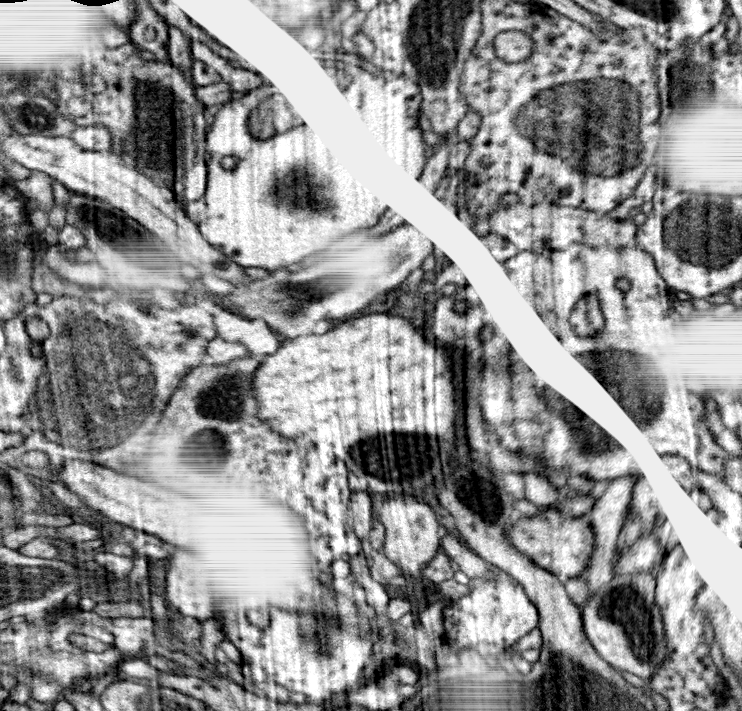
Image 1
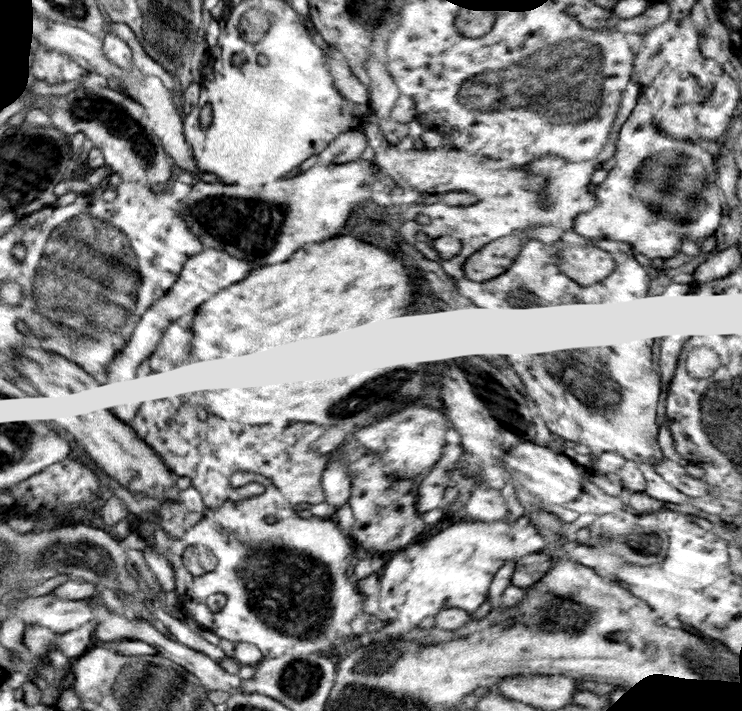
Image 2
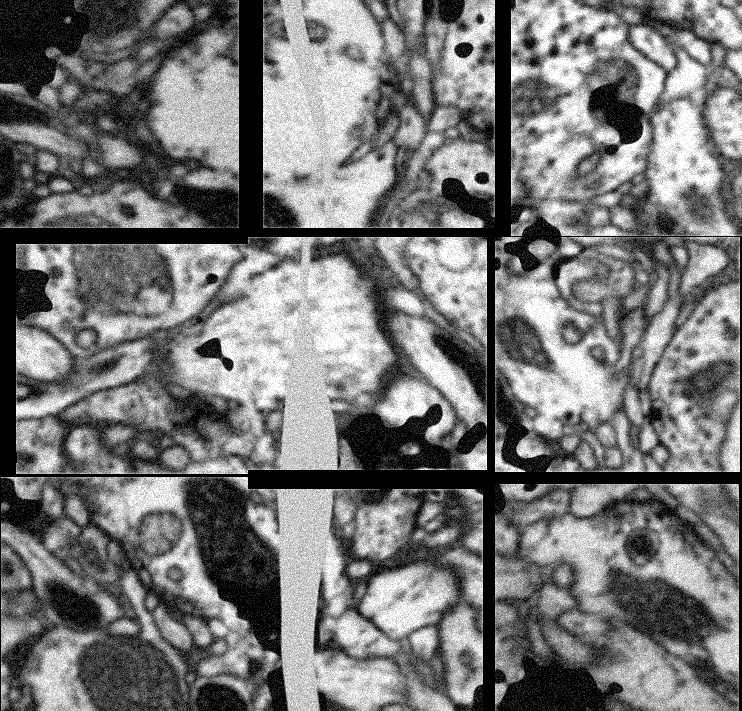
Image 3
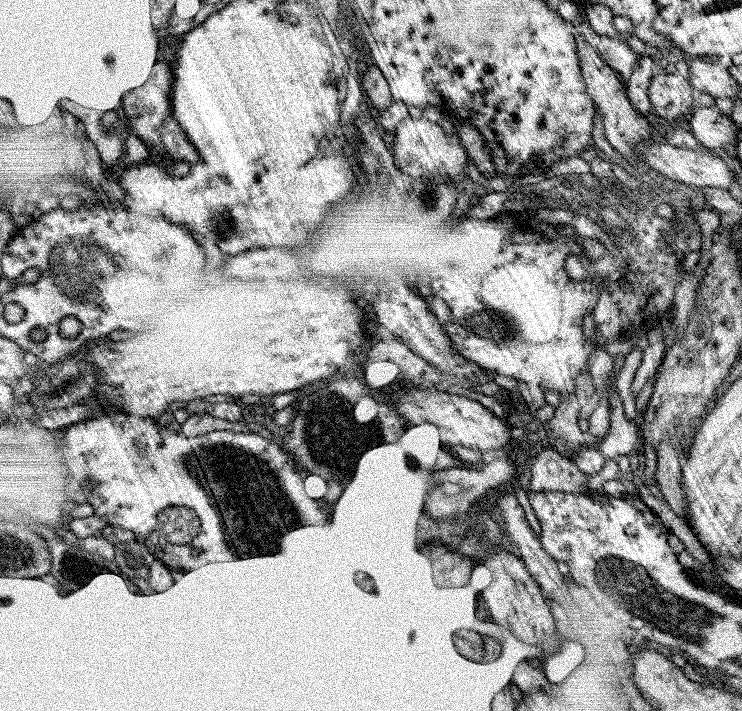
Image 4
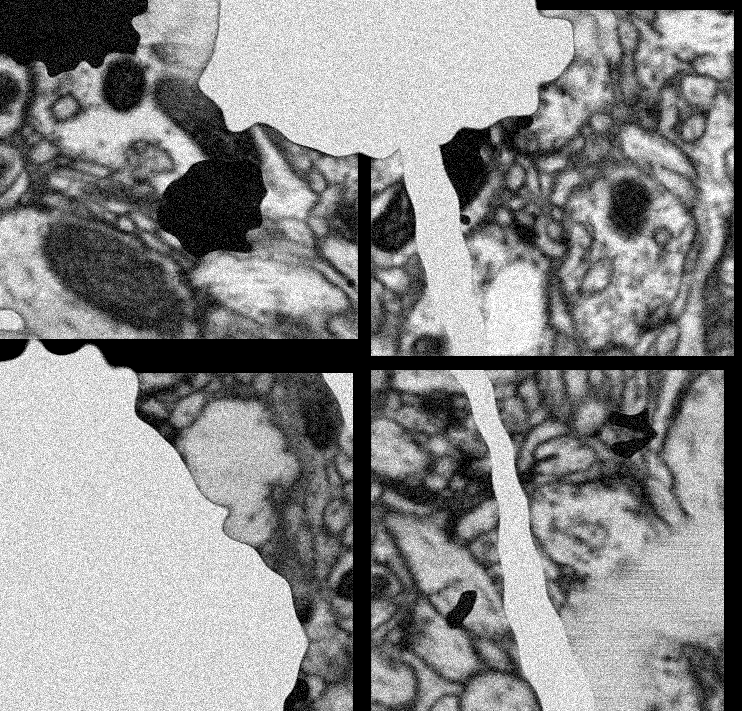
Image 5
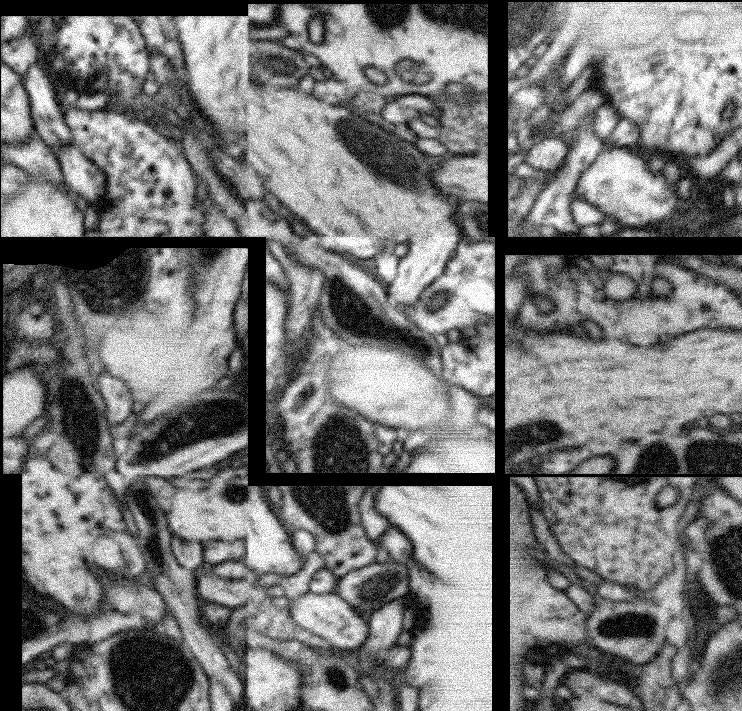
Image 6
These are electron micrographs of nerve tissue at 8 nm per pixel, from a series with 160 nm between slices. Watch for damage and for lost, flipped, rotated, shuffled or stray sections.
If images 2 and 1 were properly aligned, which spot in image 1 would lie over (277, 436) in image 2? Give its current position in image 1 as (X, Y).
(309, 463)

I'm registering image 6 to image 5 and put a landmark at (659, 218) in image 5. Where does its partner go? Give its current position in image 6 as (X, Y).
(185, 703)

